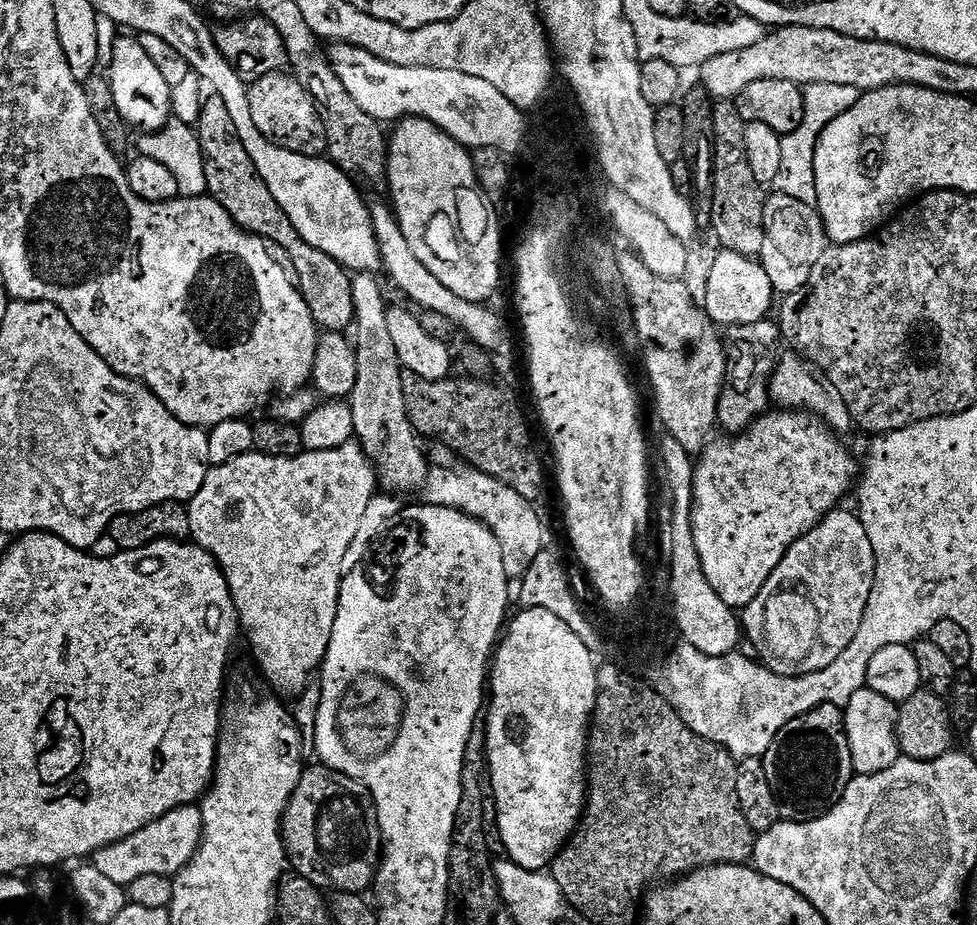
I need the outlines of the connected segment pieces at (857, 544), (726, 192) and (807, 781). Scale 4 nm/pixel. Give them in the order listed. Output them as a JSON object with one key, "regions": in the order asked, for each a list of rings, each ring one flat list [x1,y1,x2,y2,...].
{"regions":[[[844,511,831,512,821,524,811,528,806,535,796,540,794,546,788,548,782,562,778,562,774,574,770,574,770,578,764,584,766,590,776,586,770,592,772,598,800,598,808,604,812,604,812,602,818,604,818,600,822,600,828,606,828,610,826,610,826,606,820,606,820,608,824,608,822,620,824,620,824,628,826,628,822,658,830,654,828,660,831,664,854,642,854,638,862,626,862,620,870,602,870,594,874,590,874,582,876,581,876,555,874,554,874,546,870,546,866,526,862,526,859,515,855,511]],[[720,102,714,107,714,163,710,173,712,184,712,228,720,239,720,248,743,256,759,257,764,241,766,188,750,170,750,154,746,154,748,125,740,117,735,103]],[[819,704,805,716,789,722,767,752,764,770,782,805,784,820,796,820,801,824,834,810,854,778,845,709,839,704]]]}

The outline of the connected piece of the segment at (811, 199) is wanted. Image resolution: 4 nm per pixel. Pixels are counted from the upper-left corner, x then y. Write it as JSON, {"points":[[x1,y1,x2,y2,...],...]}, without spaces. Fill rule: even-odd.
{"points":[[809,84,804,88,804,117,802,126,788,136,781,136,782,170,778,170,775,191,782,196,798,198,798,202,806,202,813,206,818,202,818,190,814,178,814,154,818,146,818,138,834,118,846,114,854,102,858,102,861,93,854,86,830,86,829,84]]}

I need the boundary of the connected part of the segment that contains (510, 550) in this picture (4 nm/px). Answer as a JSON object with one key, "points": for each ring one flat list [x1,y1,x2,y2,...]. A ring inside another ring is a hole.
{"points":[[471,466,459,467,433,467,429,471,428,482,422,489,423,503,442,506,443,508,457,508,460,512,464,512,468,516,473,516,475,520,483,522,494,534,494,538,498,538,498,542,502,546,504,565,506,566,508,577,523,577,524,572,530,570,534,558,538,558,538,554,544,551,546,547,546,541,544,541,544,524,540,521,539,514,536,513,537,505,533,501,522,498,522,494,518,494,510,486,498,482,490,474,479,472,478,469]]}

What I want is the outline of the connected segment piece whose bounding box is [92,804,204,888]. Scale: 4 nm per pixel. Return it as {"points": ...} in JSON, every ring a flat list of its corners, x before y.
{"points":[[199,805,176,807,169,814,156,819,149,826,144,826,138,833,122,842,112,843,102,851,93,853,92,863,103,875,125,888,137,878,147,874,174,876,192,861,200,848,204,835,204,819]]}

